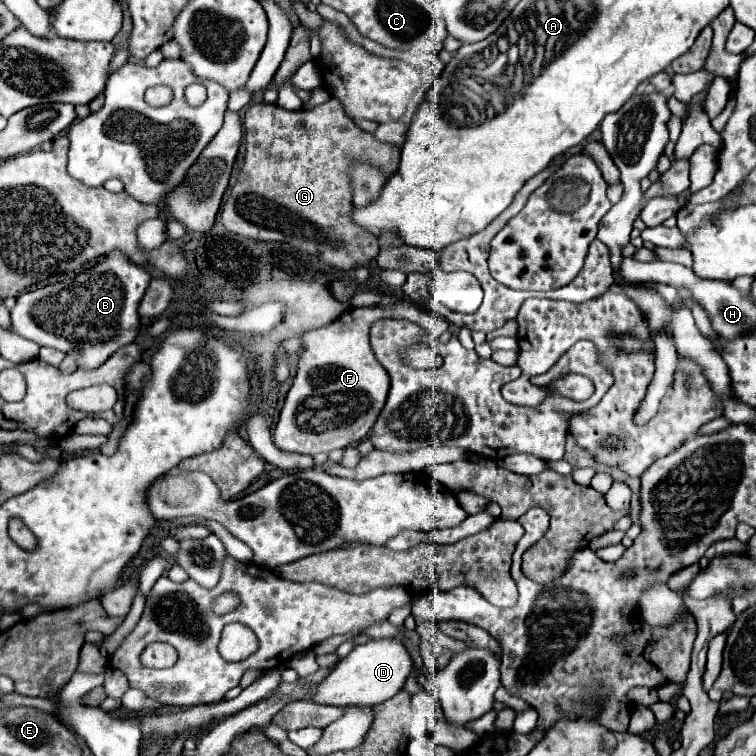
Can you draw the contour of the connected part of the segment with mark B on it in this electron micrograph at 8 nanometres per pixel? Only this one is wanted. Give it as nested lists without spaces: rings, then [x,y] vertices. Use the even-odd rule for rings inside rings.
[[[112,252],[90,270],[66,280],[66,286],[50,284],[20,294],[16,306],[10,310],[10,330],[38,346],[52,346],[62,352],[78,350],[78,366],[96,368],[104,364],[116,348],[132,344],[138,336],[140,318],[136,310],[150,280],[148,270],[132,264],[120,252]]]

